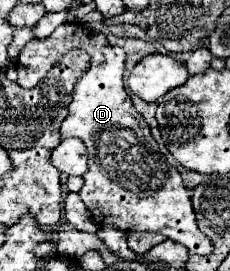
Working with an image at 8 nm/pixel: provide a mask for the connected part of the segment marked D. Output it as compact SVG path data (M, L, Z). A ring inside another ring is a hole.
M64 24L54 30L54 34L46 40L30 40L16 62L18 68L18 84L26 89L35 87L43 79L48 71L58 62L62 54L66 54L72 48L84 48L92 56L90 70L78 80L74 88L74 100L70 104L70 116L62 122L62 136L76 136L86 144L88 150L88 170L82 176L84 186L80 188L80 198L90 210L96 224L114 226L124 232L160 232L166 238L184 244L194 254L210 254L214 250L212 242L198 230L192 202L190 202L190 190L184 188L180 172L166 162L166 158L160 154L156 140L150 134L150 126L142 118L142 114L136 112L128 92L124 90L122 74L124 74L124 60L126 52L118 46L110 46L104 34L92 34L86 28L78 24Z

